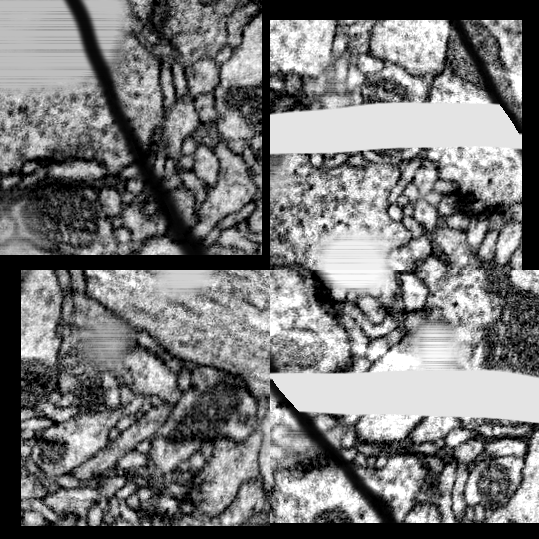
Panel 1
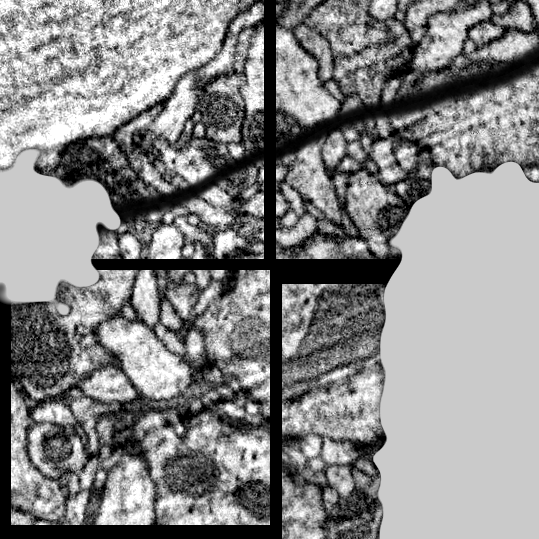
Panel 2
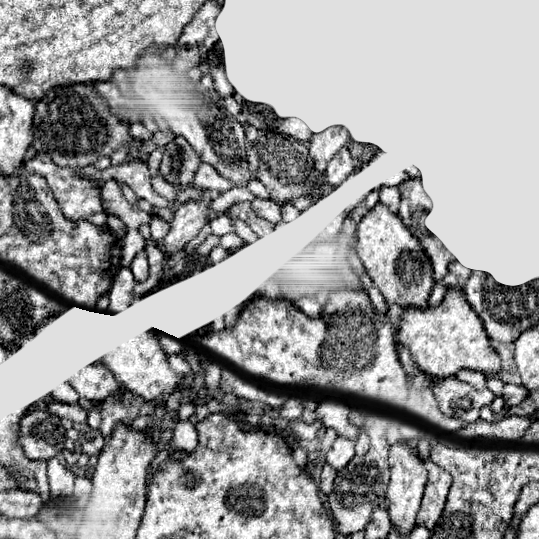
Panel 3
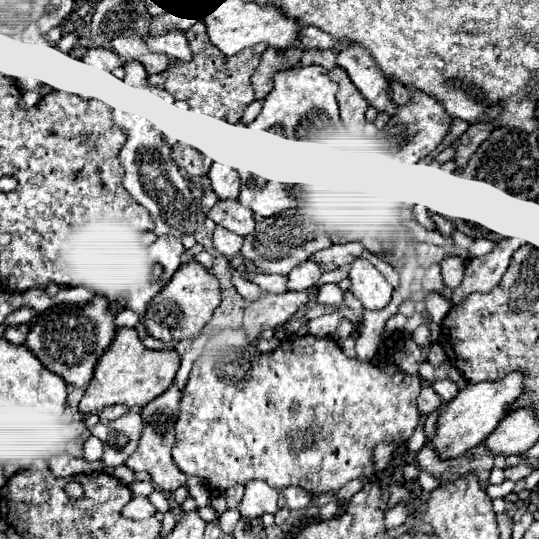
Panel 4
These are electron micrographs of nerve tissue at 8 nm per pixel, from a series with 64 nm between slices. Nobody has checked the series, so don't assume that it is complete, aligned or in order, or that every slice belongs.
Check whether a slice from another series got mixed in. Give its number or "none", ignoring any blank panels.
none

